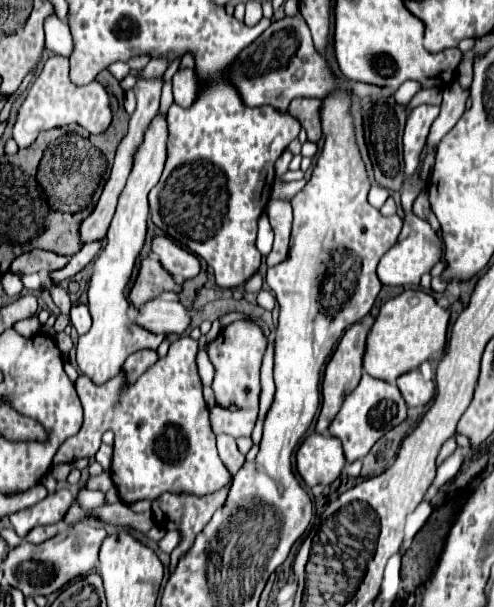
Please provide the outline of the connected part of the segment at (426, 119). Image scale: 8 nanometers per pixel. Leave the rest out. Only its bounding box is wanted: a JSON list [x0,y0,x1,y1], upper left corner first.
[404,106,438,176]

